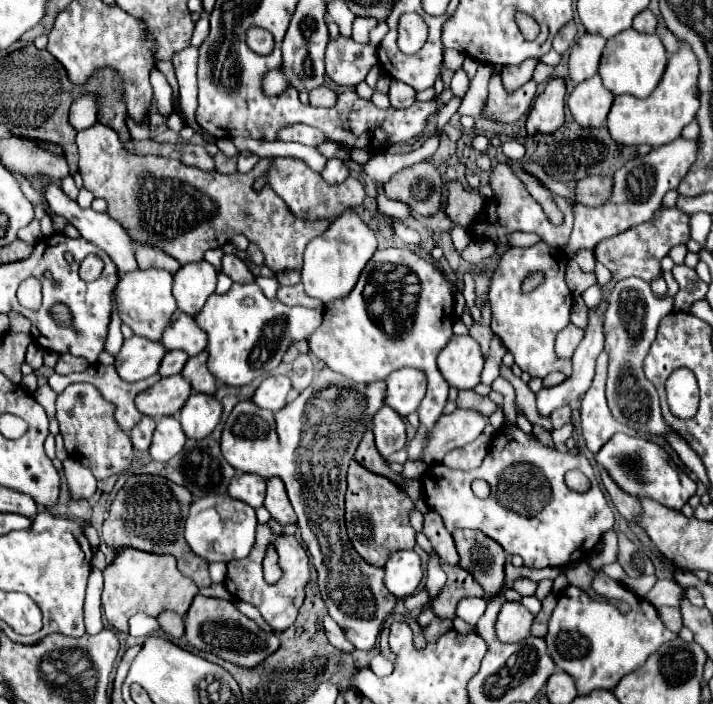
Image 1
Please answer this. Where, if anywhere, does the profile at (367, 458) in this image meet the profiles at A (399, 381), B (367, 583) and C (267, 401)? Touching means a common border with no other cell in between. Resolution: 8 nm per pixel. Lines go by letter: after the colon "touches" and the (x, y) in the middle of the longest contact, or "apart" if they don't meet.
A: apart
B: touches (361, 441)
C: apart

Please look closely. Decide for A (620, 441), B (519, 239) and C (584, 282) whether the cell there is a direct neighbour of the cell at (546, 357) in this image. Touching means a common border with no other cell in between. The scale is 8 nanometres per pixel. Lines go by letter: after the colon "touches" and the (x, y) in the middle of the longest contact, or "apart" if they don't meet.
A: apart
B: touches (525, 247)
C: touches (565, 279)

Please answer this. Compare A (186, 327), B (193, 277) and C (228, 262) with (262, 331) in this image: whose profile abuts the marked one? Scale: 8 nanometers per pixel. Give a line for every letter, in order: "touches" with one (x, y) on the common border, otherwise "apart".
A: touches (203, 330)
B: touches (205, 303)
C: touches (243, 283)

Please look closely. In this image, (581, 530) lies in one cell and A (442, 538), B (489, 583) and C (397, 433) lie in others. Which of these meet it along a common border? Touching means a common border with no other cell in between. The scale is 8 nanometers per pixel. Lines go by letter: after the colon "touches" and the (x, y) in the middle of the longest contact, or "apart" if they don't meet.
A: touches (442, 519)
B: touches (487, 536)
C: apart

